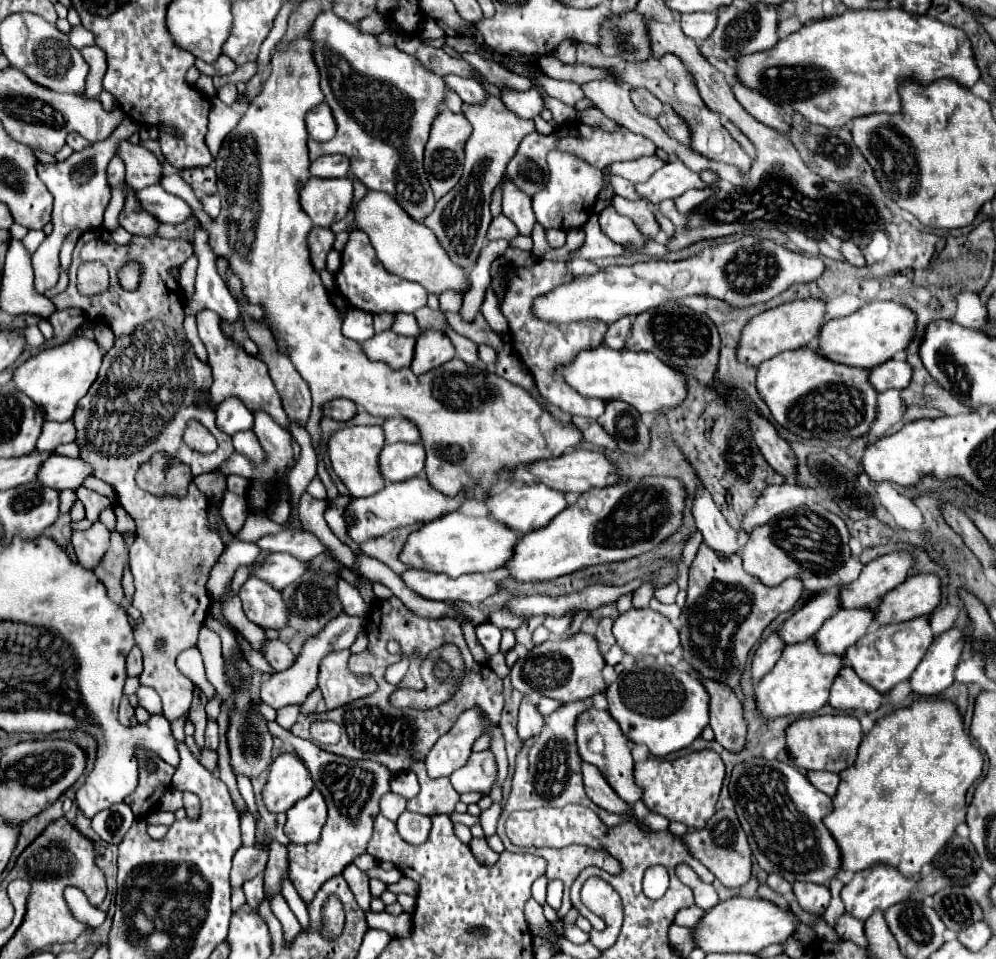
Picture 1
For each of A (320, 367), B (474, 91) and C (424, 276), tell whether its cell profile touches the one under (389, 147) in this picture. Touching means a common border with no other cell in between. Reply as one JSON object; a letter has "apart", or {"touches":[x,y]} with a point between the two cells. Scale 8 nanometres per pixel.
{"A":{"touches":[316,67]},"B":{"touches":[444,84]},"C":{"touches":[397,204]}}

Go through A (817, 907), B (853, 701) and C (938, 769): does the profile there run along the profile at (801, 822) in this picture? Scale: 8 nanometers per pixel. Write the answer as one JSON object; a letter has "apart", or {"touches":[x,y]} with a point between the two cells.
{"A":{"touches":[810,882]},"B":"apart","C":{"touches":[832,834]}}

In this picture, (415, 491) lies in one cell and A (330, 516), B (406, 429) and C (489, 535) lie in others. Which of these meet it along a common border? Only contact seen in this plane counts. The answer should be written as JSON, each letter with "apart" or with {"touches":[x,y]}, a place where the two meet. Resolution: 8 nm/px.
{"A":{"touches":[349,536]},"B":"apart","C":{"touches":[459,507]}}

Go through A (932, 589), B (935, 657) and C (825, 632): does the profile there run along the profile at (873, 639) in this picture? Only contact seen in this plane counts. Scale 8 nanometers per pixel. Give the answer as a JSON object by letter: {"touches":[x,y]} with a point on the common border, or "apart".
{"A":{"touches":[903,621]},"B":{"touches":[922,658]},"C":{"touches":[858,640]}}

